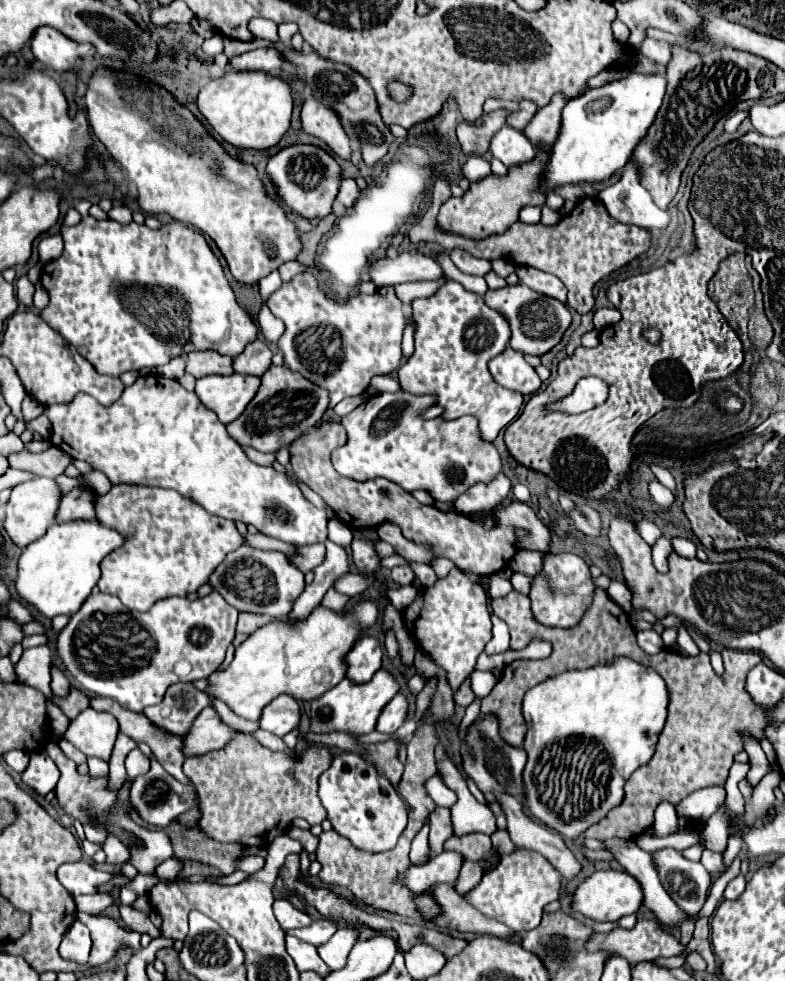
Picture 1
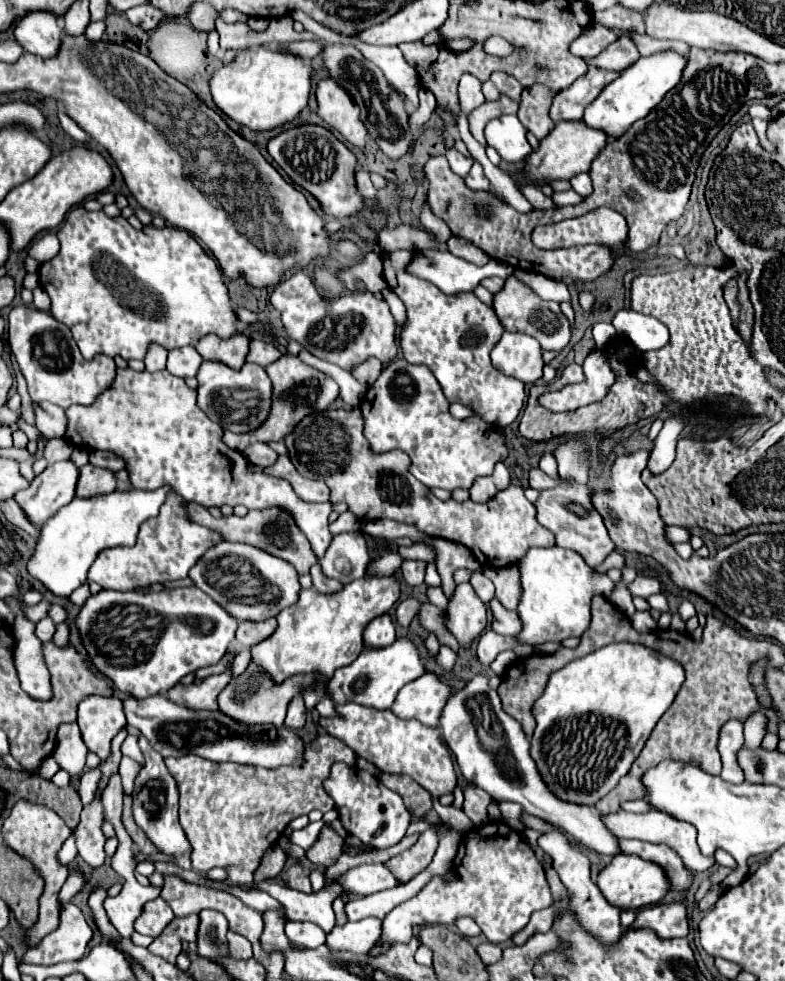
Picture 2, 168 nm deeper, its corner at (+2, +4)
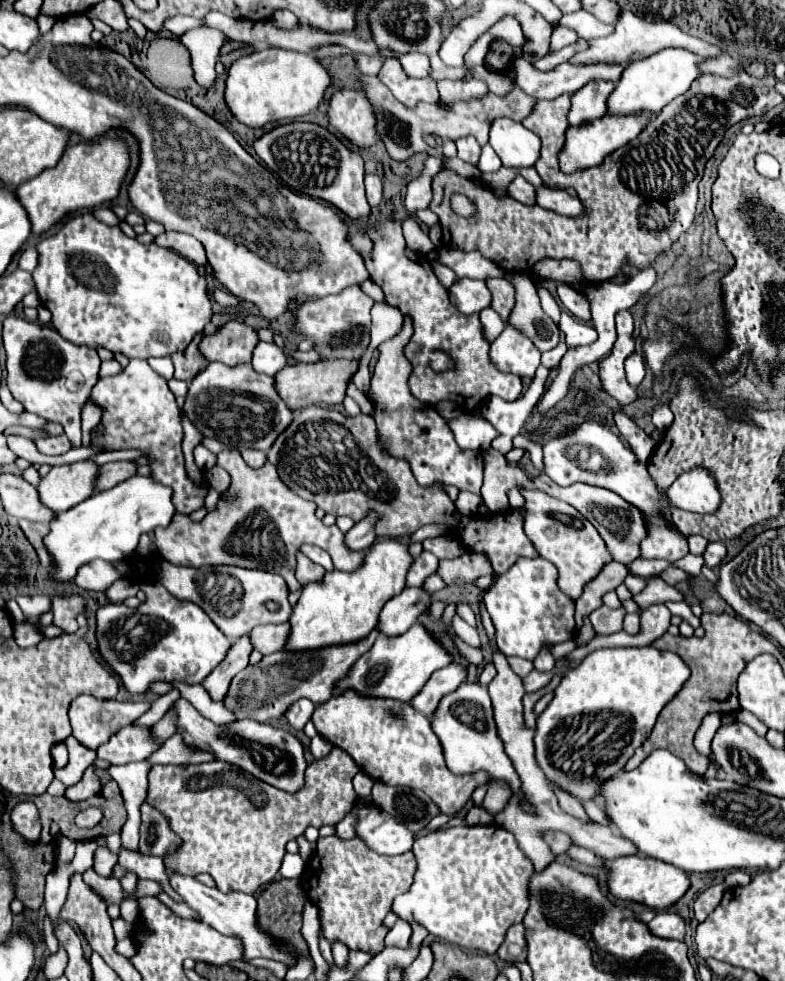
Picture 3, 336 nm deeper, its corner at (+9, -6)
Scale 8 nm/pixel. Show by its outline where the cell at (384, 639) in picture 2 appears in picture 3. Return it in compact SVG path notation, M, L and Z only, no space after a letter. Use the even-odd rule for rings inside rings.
M405 587L383 607L377 629L385 635L405 633L431 605L431 595L423 587Z

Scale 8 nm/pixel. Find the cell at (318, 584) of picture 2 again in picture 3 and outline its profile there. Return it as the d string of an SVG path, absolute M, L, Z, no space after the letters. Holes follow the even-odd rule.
M297 551L297 581L301 585L307 585L311 581L319 581L325 575L325 569L309 561L301 551Z

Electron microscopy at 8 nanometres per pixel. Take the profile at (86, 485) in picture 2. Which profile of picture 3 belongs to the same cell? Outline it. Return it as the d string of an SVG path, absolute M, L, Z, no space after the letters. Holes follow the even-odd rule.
M115 461L115 463L107 463L103 465L99 479L97 479L97 491L105 491L111 489L113 485L125 481L127 477L137 473L137 465L133 461Z

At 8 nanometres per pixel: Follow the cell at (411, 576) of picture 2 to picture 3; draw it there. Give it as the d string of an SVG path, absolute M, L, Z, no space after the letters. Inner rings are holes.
M423 551L423 553L415 559L415 563L411 565L411 569L409 569L409 573L407 573L407 585L409 585L409 587L413 587L413 585L423 585L423 581L425 581L431 573L435 573L437 567L439 567L439 559L437 559L433 553Z

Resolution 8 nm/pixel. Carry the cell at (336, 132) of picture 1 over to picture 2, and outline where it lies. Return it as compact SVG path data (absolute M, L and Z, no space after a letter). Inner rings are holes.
M322 79L316 87L318 115L338 131L344 141L354 147L364 147L368 133L360 121L360 109L352 97L332 79Z

